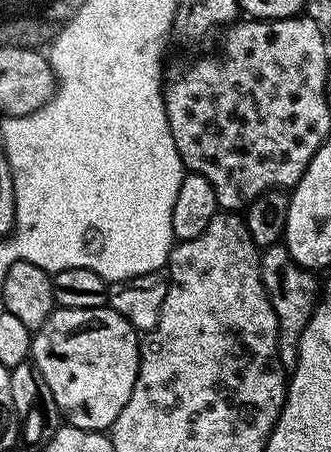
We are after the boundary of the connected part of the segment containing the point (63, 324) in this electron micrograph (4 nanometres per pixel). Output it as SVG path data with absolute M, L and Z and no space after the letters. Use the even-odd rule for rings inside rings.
M109 305L92 309L58 307L32 335L32 362L52 389L57 414L62 414L69 426L85 431L109 432L120 409L128 405L138 376L140 335L127 319L120 317Z

